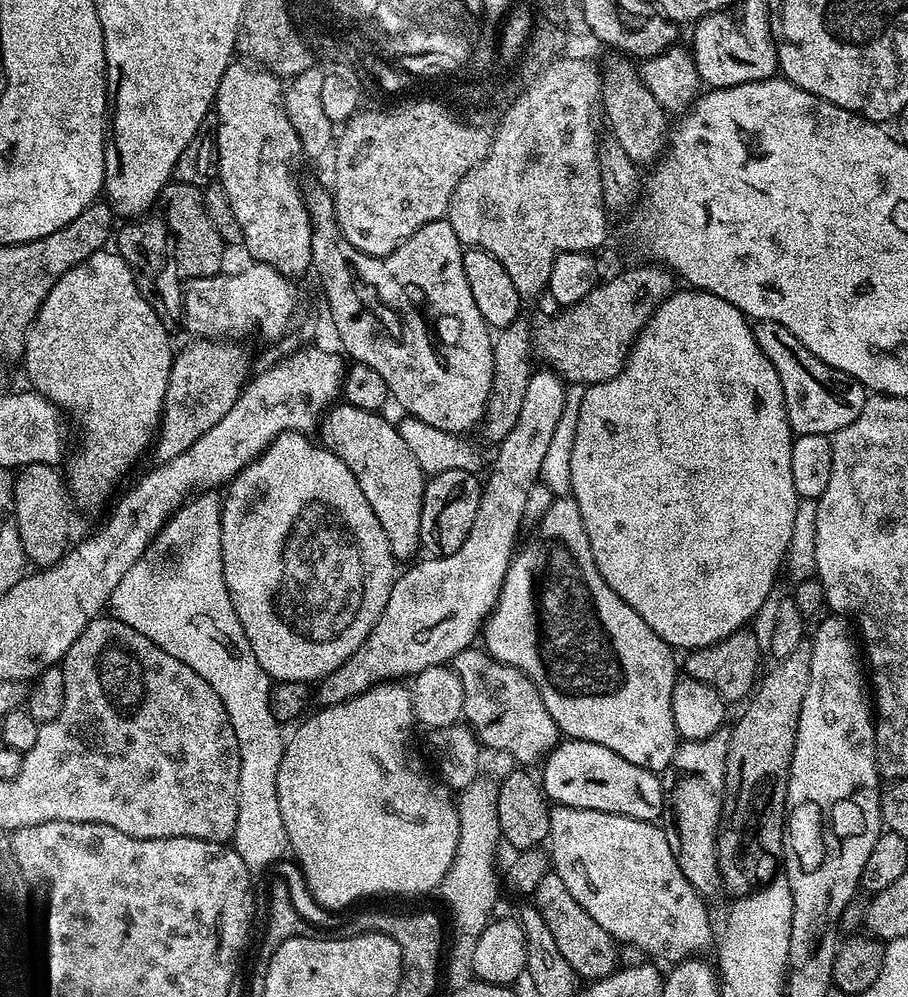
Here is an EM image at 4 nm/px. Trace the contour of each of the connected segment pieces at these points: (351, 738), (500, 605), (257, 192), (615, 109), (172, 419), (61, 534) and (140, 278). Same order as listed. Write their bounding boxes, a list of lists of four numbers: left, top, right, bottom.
[[278,682,458,908],[483,498,678,773],[214,62,312,278],[602,58,670,166],[150,338,250,464],[12,464,70,569],[114,183,226,322]]

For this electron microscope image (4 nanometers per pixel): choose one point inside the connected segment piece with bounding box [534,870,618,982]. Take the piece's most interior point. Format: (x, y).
(593, 954)

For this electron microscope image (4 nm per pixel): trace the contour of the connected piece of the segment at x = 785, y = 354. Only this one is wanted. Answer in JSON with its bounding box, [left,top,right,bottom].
[752,320,869,437]

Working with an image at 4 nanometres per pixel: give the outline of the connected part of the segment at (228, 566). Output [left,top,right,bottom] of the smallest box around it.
[220,432,398,682]

